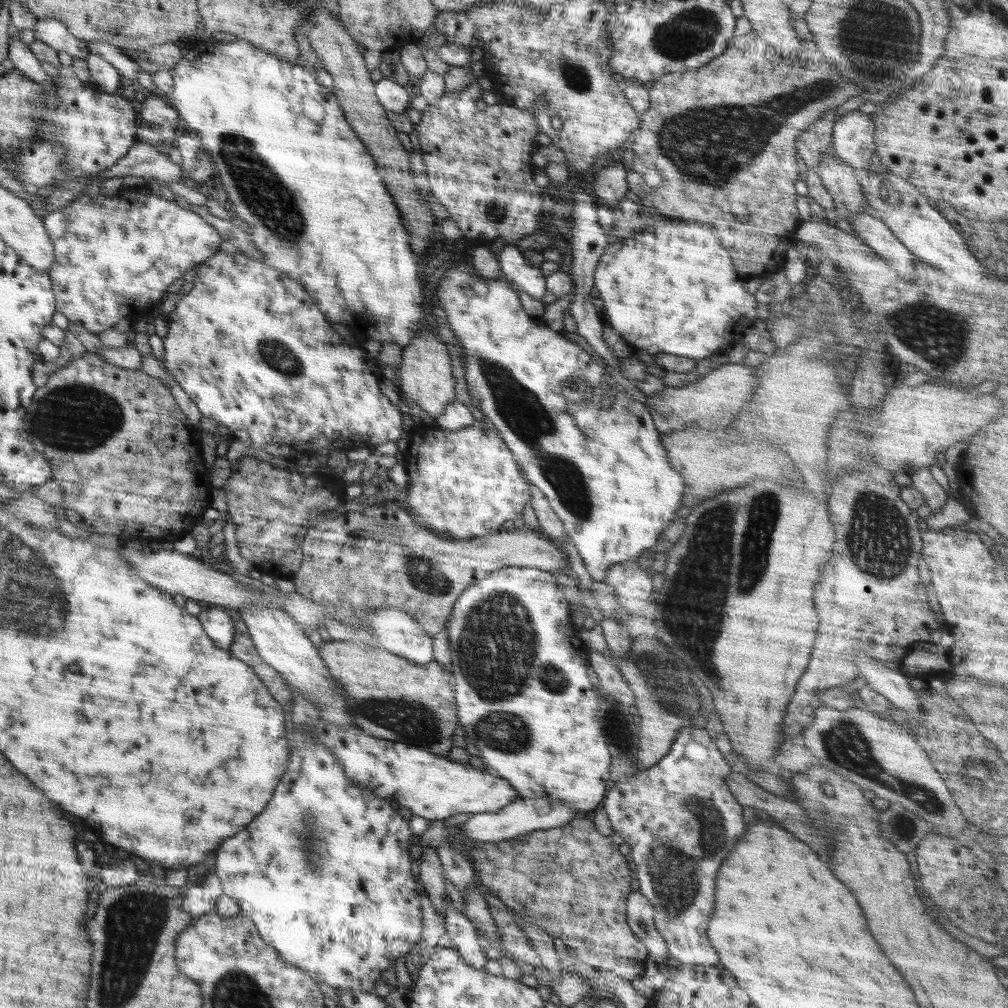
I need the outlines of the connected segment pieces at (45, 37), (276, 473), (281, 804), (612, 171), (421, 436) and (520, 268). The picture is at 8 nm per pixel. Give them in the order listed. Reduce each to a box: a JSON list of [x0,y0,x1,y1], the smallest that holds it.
[[33,18,90,59],[222,457,342,580],[215,725,422,993],[594,162,627,206],[402,421,530,540],[498,246,546,299]]

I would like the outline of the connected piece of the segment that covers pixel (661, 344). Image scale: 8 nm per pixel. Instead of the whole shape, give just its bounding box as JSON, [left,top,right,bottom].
[593,222,756,361]

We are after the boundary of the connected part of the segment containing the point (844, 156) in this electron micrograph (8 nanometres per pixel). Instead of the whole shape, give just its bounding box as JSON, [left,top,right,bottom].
[833,110,875,172]

